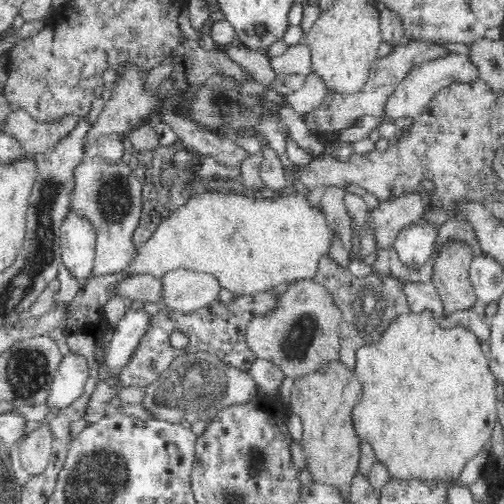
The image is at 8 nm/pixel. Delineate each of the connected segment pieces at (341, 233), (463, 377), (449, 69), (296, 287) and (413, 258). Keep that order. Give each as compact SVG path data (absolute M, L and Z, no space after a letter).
M327 185L315 195L318 211L324 217L324 225L330 231L328 252L345 268L352 257L351 218L344 206L343 186Z
M426 308L422 312L414 312L409 309L408 312L400 312L400 316L396 316L388 323L388 328L384 328L375 340L366 343L366 346L360 346L356 350L355 370L358 378L364 384L364 392L357 402L357 406L353 409L352 419L354 428L358 432L360 439L368 441L376 453L377 460L383 462L388 467L388 472L391 476L398 478L410 479L419 477L424 479L442 478L455 481L466 463L478 455L482 448L485 447L492 438L494 426L496 426L496 419L498 419L498 412L496 405L498 398L496 398L496 382L497 378L491 371L489 357L486 357L484 350L482 350L482 343L478 337L469 329L468 326L456 324L450 328L444 328L438 321L437 317L433 315L431 308Z
M450 53L442 54L438 58L423 60L420 64L412 66L395 91L388 99L385 112L399 118L400 116L418 116L430 101L445 86L448 86L454 80L472 80L477 76L476 67L470 63L466 54Z
M300 279L292 282L286 292L278 299L272 312L257 316L251 320L247 326L246 340L247 345L259 358L272 361L282 371L293 380L304 377L311 371L320 369L322 362L328 358L339 358L340 333L339 324L341 323L341 312L332 303L332 297L327 288L312 279Z
M428 222L405 225L392 245L405 265L419 266L430 260L437 234L437 227Z

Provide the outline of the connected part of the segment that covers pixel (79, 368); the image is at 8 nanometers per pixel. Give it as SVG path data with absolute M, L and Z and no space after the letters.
M68 350L62 357L52 386L52 394L47 399L51 409L66 407L76 401L84 392L89 380L89 359L85 354Z

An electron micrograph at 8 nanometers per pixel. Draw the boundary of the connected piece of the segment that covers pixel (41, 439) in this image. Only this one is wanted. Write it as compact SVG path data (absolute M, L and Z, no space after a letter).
M51 421L40 423L20 442L18 455L21 466L30 476L44 473L49 465L54 446Z

